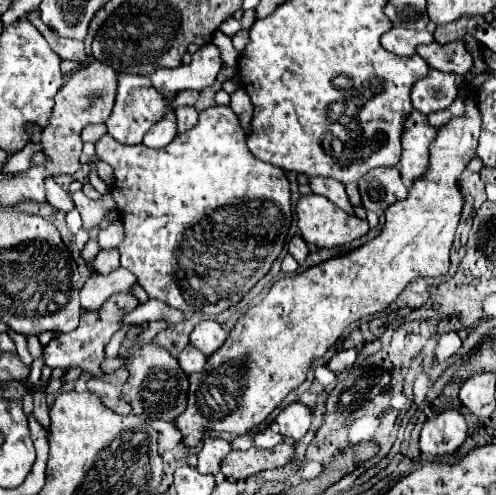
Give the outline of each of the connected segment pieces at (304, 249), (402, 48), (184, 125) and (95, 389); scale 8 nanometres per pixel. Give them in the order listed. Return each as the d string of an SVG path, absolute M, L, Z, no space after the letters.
M298 235L290 239L290 243L288 243L288 251L290 251L290 255L292 255L298 263L302 263L302 261L306 259L306 255L310 253L306 241L304 241L302 237L298 237Z
M392 27L388 29L388 33L384 33L384 37L380 37L382 47L400 57L410 57L416 53L418 45L426 45L432 41L434 37L426 29L416 31L416 29L400 29L400 27Z
M192 105L176 109L176 115L178 115L178 133L184 133L184 131L192 129L198 121L198 111Z
M90 379L88 381L88 391L98 395L102 399L102 403L112 409L114 413L122 413L122 415L128 415L132 411L130 403L126 403L124 399L120 399L120 389L114 387L114 385L108 385L108 383L102 383L102 379Z

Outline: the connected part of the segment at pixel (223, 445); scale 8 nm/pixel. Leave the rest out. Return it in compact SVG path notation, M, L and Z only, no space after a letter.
M206 437L202 449L198 451L198 471L216 475L220 471L220 461L232 451L230 443L220 437Z

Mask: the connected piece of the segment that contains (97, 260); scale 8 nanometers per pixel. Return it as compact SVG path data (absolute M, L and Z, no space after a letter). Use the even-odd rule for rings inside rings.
M102 249L94 259L92 259L92 269L96 271L96 273L110 273L110 271L114 271L114 269L118 269L120 267L120 259L118 259L120 255L118 255L118 251L116 249Z

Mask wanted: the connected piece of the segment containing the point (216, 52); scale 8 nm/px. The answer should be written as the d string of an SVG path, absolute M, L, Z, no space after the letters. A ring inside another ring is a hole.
M214 43L202 45L194 55L190 65L180 65L176 69L158 69L150 75L150 81L158 93L172 99L184 89L204 89L210 87L222 69L220 49Z

